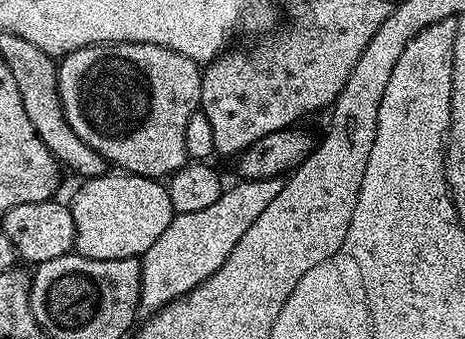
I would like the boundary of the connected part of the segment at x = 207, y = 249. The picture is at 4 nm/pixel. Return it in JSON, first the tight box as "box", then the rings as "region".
{"box":[139,175,285,313],"region":[[[280,175],[264,180],[243,180],[236,183],[232,188],[230,185],[224,190],[221,198],[217,198],[217,202],[213,202],[213,206],[208,206],[205,210],[176,214],[169,222],[169,226],[165,226],[161,238],[157,238],[157,242],[153,242],[153,246],[149,246],[149,250],[141,257],[139,308],[142,311],[145,310],[144,313],[158,312],[164,304],[181,298],[189,290],[201,286],[201,282],[205,282],[205,278],[209,278],[217,270],[221,270],[225,258],[229,258],[229,254],[233,254],[233,246],[237,246],[237,242],[241,242],[241,234],[245,234],[245,230],[249,230],[249,226],[253,226],[253,222],[257,222],[257,218],[265,211],[265,206],[269,206],[269,202],[273,202],[273,198],[277,198],[277,194],[281,194],[285,180]]]}

